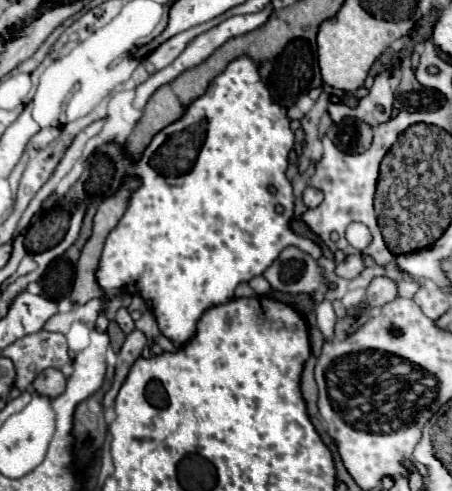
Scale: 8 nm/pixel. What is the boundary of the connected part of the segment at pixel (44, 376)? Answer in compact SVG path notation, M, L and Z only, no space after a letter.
M46 369L34 379L32 389L34 389L34 393L38 393L42 397L54 399L66 389L66 377L58 369Z

